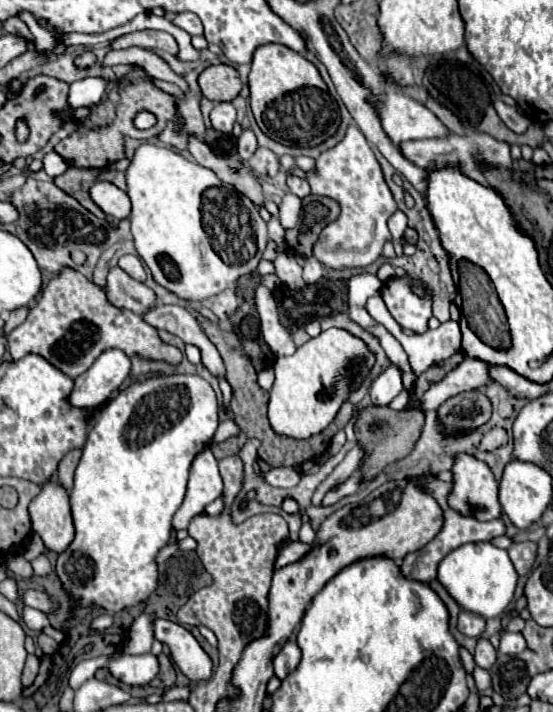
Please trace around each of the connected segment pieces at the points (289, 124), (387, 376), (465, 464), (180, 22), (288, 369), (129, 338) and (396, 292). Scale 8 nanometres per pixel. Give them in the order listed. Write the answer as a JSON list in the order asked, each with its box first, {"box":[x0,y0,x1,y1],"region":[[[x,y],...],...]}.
[{"box":[248,43,340,147],"region":[[[268,43],[254,51],[248,75],[250,107],[258,127],[282,145],[314,147],[336,133],[340,125],[338,105],[328,93],[318,69],[300,53]]]},{"box":[370,365,404,407],"region":[[[390,365],[370,387],[372,405],[376,405],[376,407],[388,405],[402,389],[404,389],[404,385],[402,385],[400,371],[394,365]]]},{"box":[448,453,502,521],"region":[[[456,453],[452,465],[452,491],[448,493],[448,505],[456,513],[464,517],[474,517],[478,521],[498,519],[502,509],[498,503],[498,483],[492,475],[492,469],[470,453]]]},{"box":[172,11,204,35],"region":[[[188,11],[178,13],[178,15],[172,19],[172,23],[174,23],[176,27],[184,29],[184,31],[190,33],[190,35],[202,35],[202,31],[204,31],[200,17],[194,15],[194,13],[188,13]]]},{"box":[268,327,374,439],"region":[[[330,327],[306,341],[290,357],[280,357],[274,365],[276,381],[270,391],[268,419],[276,433],[308,439],[328,427],[350,393],[356,391],[374,367],[374,353],[366,343],[346,329]]]},{"box":[8,267,182,379],"region":[[[64,267],[42,291],[38,303],[30,309],[26,321],[8,335],[8,349],[14,361],[28,353],[36,353],[60,369],[70,379],[76,379],[92,367],[106,349],[120,349],[128,357],[140,355],[150,361],[166,361],[180,365],[182,351],[160,339],[158,329],[148,325],[140,315],[114,307],[104,287],[86,279],[80,271]]]},{"box":[382,275,432,333],"region":[[[408,275],[392,277],[384,283],[382,297],[400,327],[412,333],[424,333],[428,331],[428,319],[432,317],[432,301],[428,295],[414,295],[410,291],[410,283],[412,279]]]}]

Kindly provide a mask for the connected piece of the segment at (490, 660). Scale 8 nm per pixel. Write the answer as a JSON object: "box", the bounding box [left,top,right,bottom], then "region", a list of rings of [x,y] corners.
{"box":[474,637,496,669],"region":[[[484,637],[478,639],[478,645],[476,645],[476,653],[474,653],[474,661],[478,667],[482,669],[490,669],[496,661],[496,649],[492,647],[492,643]]]}

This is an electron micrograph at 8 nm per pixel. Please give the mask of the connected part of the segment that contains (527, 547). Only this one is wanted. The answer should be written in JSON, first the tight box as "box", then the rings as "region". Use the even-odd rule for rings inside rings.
{"box":[508,543,536,575],"region":[[[512,543],[508,547],[508,555],[510,555],[518,575],[528,575],[534,567],[536,545],[534,543]]]}

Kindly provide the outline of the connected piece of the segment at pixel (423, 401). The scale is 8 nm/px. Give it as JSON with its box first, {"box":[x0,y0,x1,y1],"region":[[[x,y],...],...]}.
{"box":[418,357,494,413],"region":[[[466,357],[452,373],[444,377],[444,381],[430,385],[430,389],[418,401],[420,409],[424,409],[424,413],[436,413],[438,407],[450,397],[494,383],[494,379],[490,377],[490,367],[492,365],[482,359]]]}

